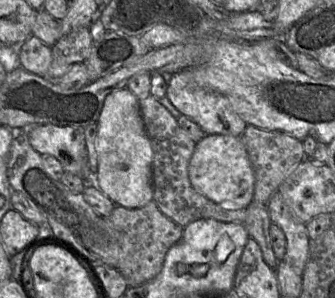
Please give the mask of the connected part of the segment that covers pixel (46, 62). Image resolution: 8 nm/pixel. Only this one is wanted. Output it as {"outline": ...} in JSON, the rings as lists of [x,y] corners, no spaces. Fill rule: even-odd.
{"outline":[[[30,35],[16,50],[20,67],[34,74],[47,74],[52,62],[52,47]]]}

